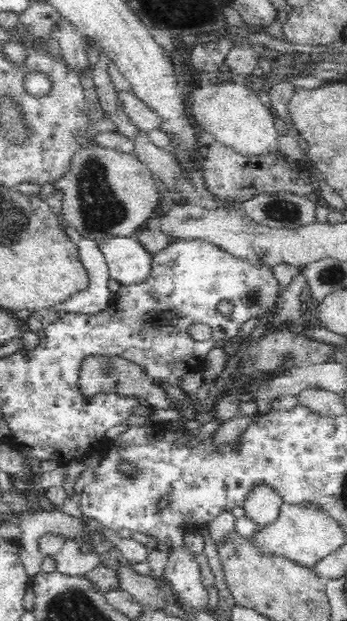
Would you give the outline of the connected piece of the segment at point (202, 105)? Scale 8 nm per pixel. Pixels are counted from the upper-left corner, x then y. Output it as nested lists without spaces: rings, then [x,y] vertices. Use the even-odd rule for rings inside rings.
[[[208,78],[199,88],[194,88],[189,96],[187,102],[192,103],[190,113],[197,125],[220,143],[245,156],[266,155],[279,149],[279,135],[272,122],[272,110],[258,99],[251,83],[237,79],[220,82],[215,78]]]

